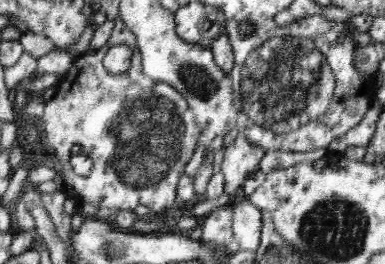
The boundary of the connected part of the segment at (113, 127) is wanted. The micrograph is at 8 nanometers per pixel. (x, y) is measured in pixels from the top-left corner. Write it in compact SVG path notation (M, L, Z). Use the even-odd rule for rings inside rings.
M118 17L114 20L114 23L113 33L107 43L98 50L89 50L81 56L76 57L73 65L64 74L65 79L61 78L63 83L58 85L58 89L56 89L56 94L54 95L55 99L47 101L45 105L45 114L41 117L41 121L44 123L43 129L45 129L45 139L47 139L47 145L53 147L53 151L55 151L55 155L60 162L60 176L64 181L65 188L67 189L67 192L71 193L72 197L77 199L78 205L91 206L94 208L101 204L105 204L111 208L111 211L114 210L116 213L122 209L131 209L133 211L137 205L146 205L151 209L149 214L161 213L161 211L173 207L177 194L163 195L163 193L159 191L159 187L161 187L161 183L167 183L167 185L169 185L169 181L171 181L171 173L179 177L179 175L181 175L181 169L185 170L186 164L196 151L201 132L200 128L196 125L196 120L194 114L191 112L190 106L187 104L184 96L179 93L179 90L176 90L171 85L161 85L160 82L153 81L142 72L142 55L137 49L136 35L123 23L121 18ZM115 44L128 44L133 50L132 67L131 70L127 71L125 74L111 74L111 72L107 71L107 68L104 66L103 59L105 54L109 47ZM74 145L80 145L83 149L83 155L91 157L91 161L93 161L93 171L91 171L91 174L88 177L77 175L73 170L73 167L70 165L71 158L73 157L71 149Z

